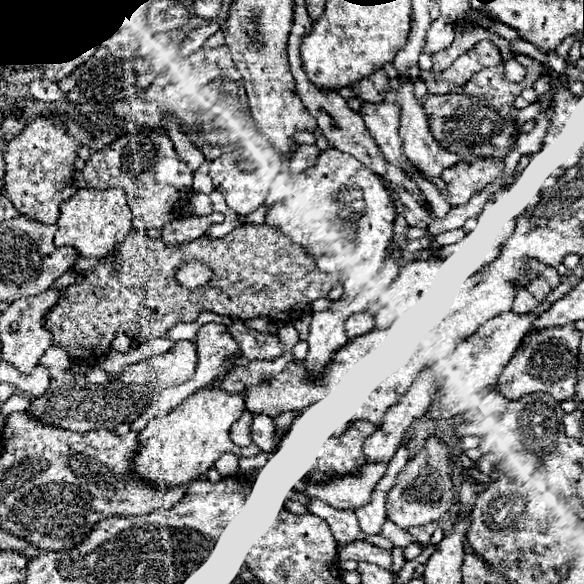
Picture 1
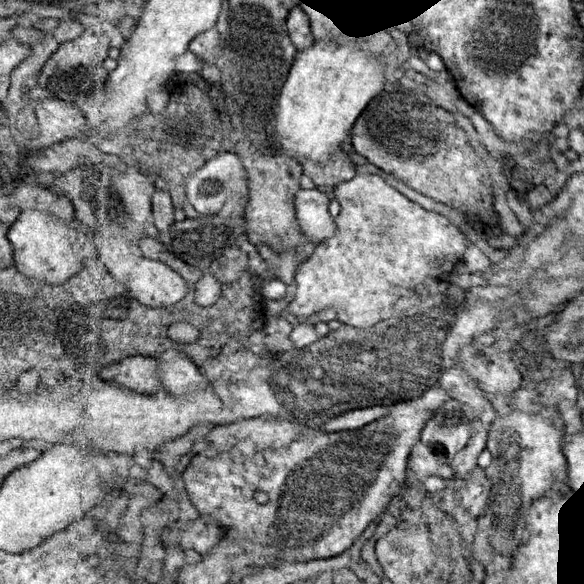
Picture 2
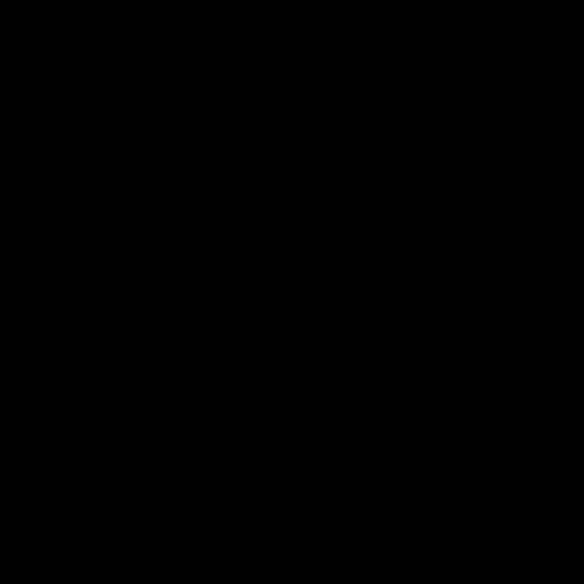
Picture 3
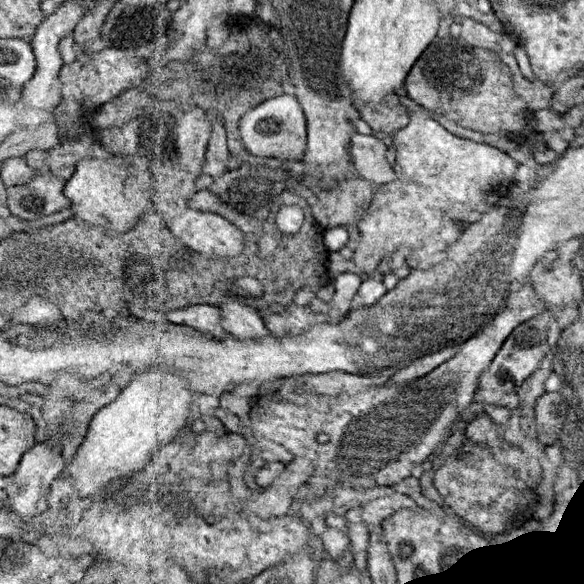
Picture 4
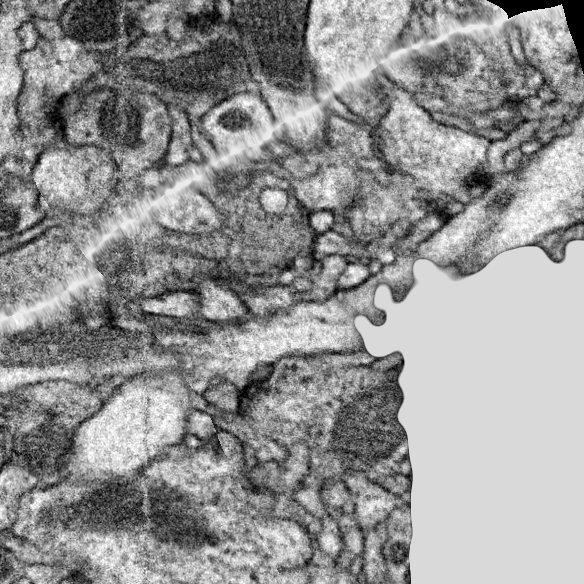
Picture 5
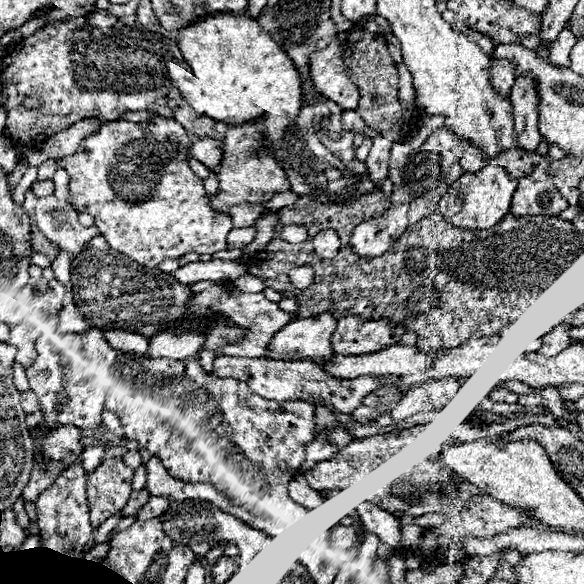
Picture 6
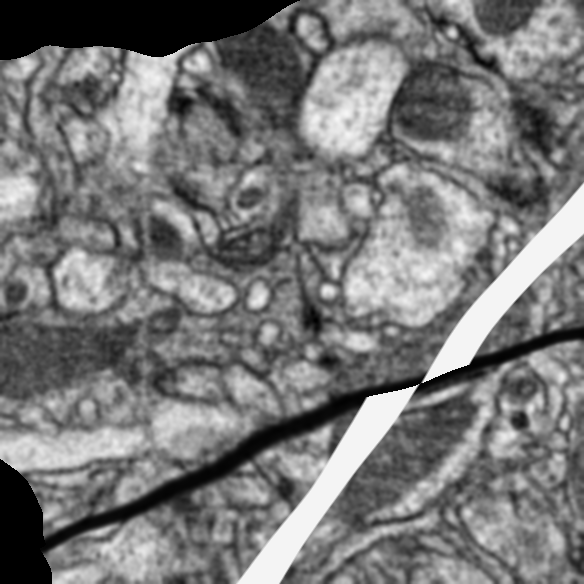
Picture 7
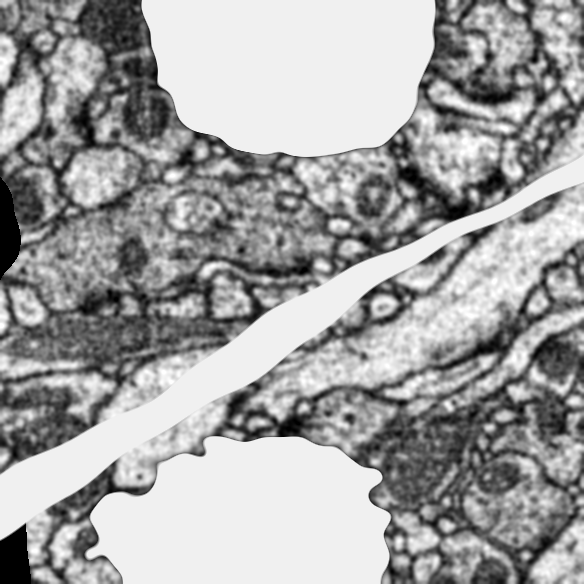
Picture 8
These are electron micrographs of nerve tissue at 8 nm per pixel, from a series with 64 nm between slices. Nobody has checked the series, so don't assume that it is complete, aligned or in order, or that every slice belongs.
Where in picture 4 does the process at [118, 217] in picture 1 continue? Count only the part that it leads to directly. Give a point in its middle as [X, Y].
[108, 196]

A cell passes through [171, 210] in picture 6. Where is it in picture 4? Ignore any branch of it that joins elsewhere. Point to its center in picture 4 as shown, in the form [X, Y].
[441, 176]

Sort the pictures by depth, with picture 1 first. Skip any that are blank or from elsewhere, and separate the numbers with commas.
1, 8, 5, 4, 2, 7, 6

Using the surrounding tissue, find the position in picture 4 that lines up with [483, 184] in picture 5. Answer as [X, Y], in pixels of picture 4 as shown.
[499, 193]

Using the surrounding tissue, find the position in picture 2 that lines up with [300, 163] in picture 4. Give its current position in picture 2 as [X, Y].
[243, 220]

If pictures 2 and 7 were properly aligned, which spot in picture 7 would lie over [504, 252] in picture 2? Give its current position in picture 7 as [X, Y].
[527, 206]

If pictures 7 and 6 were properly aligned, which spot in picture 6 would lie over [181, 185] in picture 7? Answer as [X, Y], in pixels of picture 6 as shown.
[417, 115]

